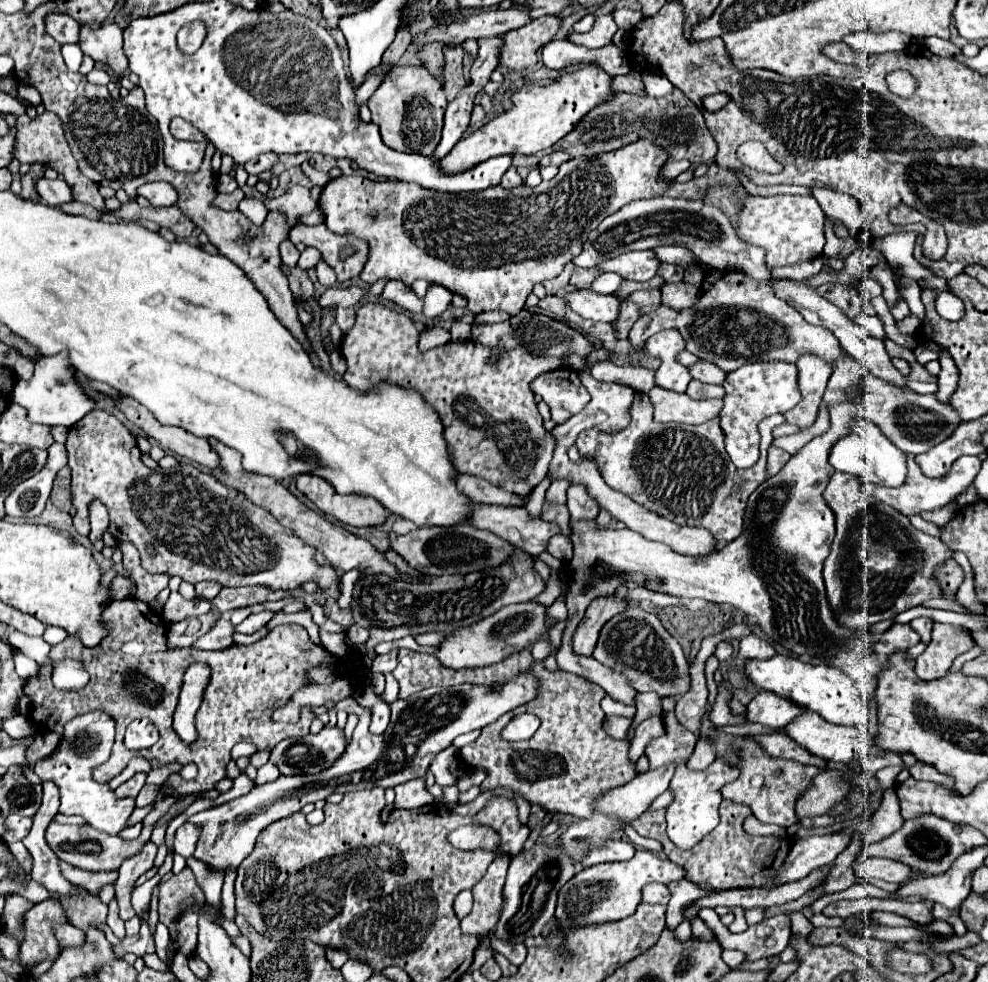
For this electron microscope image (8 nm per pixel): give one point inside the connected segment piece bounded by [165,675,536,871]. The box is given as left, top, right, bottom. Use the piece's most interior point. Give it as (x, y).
(422, 726)

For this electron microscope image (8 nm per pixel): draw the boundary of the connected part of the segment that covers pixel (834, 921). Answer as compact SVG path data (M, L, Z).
M818 913L810 918L810 922L815 928L840 927L844 923L844 919L840 919L840 917L826 917L824 913Z

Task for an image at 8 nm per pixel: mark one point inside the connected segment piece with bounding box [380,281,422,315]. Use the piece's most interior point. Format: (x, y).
(394, 292)

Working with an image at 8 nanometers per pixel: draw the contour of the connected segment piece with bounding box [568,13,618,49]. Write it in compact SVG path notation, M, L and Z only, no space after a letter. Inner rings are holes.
M608 13L608 15L596 17L596 23L588 33L570 33L568 39L578 45L586 45L590 49L596 49L596 47L604 47L604 45L612 43L612 37L616 31L618 31L618 27L616 27L612 15Z

